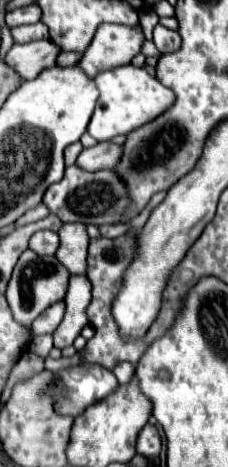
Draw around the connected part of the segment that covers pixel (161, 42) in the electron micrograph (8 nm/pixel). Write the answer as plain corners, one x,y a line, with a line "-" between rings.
157,24
155,30
153,30
153,42
155,42
155,46
157,46
157,50
161,54
171,54
171,52
177,52
181,48
179,32
169,30
169,28
161,26
161,24

